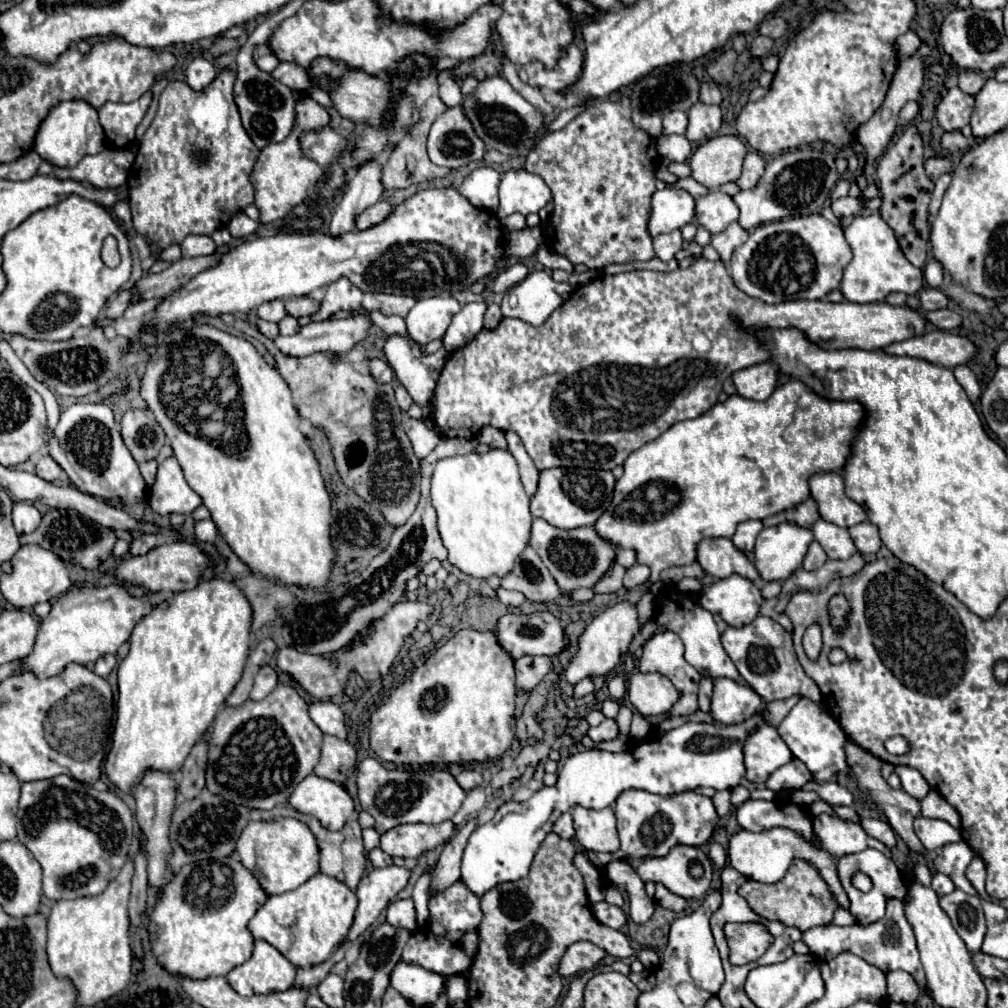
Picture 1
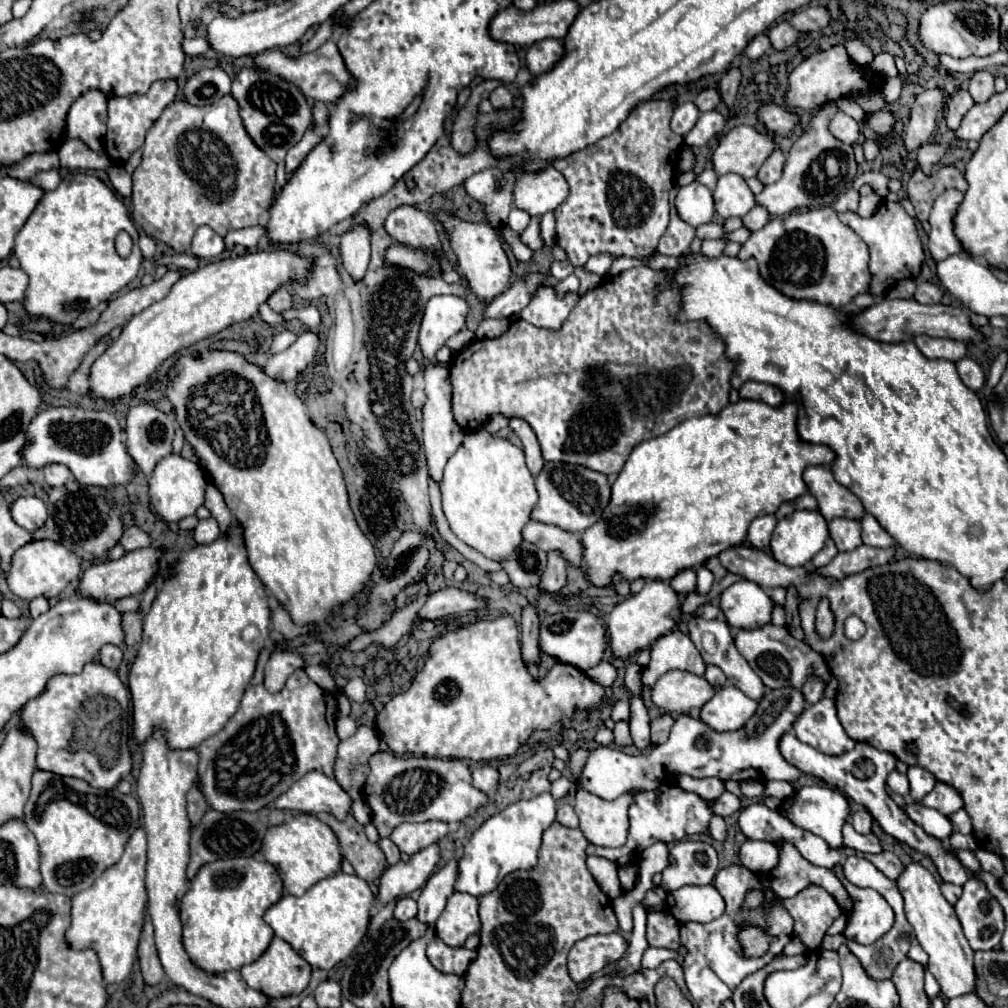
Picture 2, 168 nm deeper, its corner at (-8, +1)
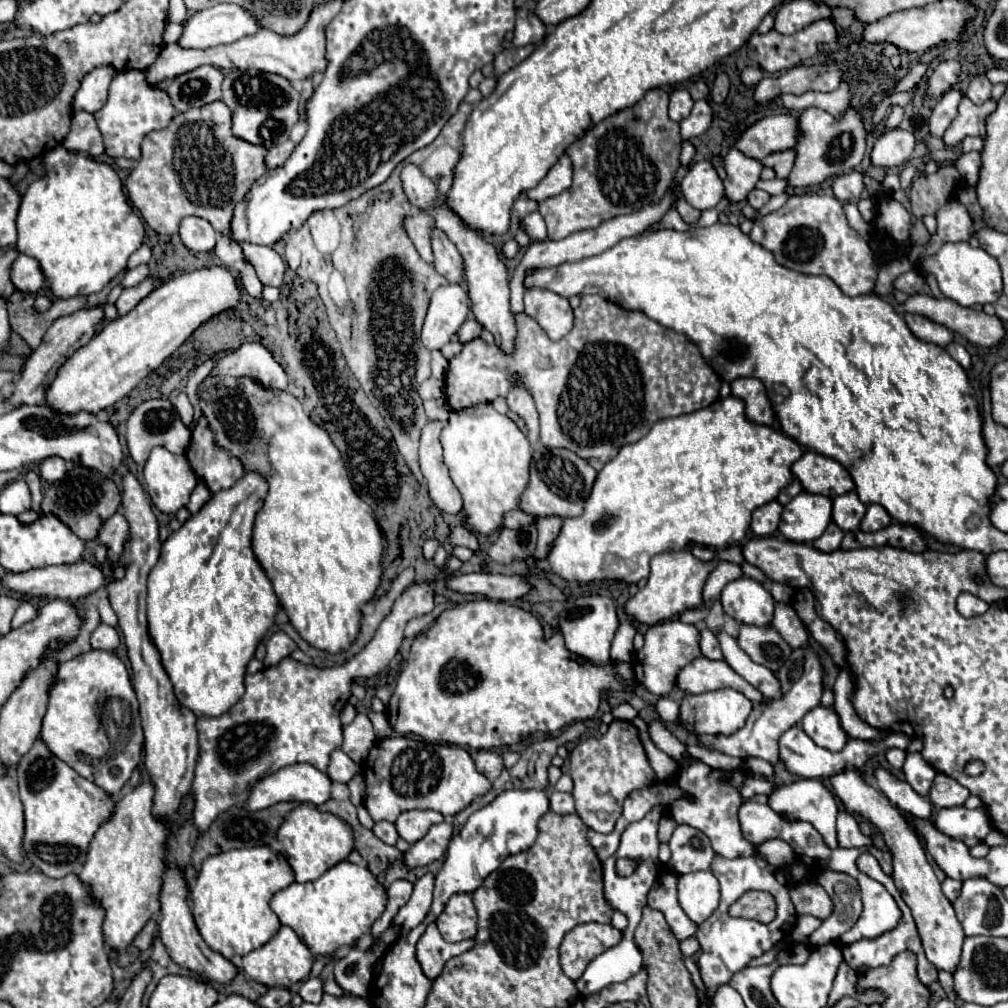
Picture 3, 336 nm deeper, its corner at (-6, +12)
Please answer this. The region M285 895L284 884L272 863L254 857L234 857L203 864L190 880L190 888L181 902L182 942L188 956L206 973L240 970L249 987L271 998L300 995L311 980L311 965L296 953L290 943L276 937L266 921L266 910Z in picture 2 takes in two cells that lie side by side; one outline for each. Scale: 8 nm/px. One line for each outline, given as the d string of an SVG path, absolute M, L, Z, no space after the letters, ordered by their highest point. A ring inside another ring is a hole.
M234 857L203 864L180 906L182 942L191 961L206 973L239 970L257 961L275 937L264 921L266 910L284 895L279 872L268 860Z
M273 937L266 952L260 956L254 963L244 965L240 970L240 974L249 987L264 993L264 995L271 998L282 998L289 995L300 995L311 980L311 965L306 959L303 959L296 953L290 943L280 939L280 937Z

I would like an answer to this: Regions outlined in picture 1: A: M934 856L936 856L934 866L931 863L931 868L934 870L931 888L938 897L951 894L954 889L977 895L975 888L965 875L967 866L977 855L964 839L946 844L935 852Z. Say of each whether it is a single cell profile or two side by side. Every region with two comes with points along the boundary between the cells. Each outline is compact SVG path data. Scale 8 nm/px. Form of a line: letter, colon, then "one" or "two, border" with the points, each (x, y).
A: two, border (934, 872), (940, 871), (945, 873), (956, 888)

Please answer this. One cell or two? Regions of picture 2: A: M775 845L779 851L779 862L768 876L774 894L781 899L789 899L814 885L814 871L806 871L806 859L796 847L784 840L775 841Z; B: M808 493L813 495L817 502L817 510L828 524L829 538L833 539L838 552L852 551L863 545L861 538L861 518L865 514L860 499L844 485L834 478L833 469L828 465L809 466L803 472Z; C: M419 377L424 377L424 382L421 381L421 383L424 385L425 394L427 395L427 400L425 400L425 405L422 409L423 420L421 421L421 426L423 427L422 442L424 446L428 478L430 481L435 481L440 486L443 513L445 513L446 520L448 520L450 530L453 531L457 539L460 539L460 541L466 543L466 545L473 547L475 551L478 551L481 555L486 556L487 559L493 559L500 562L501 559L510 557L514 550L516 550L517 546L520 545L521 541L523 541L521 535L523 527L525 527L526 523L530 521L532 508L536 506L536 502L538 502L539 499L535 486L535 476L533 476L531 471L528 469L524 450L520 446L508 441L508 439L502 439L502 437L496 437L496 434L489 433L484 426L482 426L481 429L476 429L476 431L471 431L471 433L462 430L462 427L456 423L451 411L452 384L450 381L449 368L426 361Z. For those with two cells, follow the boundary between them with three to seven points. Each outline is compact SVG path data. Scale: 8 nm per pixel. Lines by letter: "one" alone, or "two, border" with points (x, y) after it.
A: one
B: two, border (860, 520), (857, 518), (836, 517), (827, 522)
C: two, border (465, 432), (459, 445), (445, 460), (442, 469), (442, 479), (439, 484)

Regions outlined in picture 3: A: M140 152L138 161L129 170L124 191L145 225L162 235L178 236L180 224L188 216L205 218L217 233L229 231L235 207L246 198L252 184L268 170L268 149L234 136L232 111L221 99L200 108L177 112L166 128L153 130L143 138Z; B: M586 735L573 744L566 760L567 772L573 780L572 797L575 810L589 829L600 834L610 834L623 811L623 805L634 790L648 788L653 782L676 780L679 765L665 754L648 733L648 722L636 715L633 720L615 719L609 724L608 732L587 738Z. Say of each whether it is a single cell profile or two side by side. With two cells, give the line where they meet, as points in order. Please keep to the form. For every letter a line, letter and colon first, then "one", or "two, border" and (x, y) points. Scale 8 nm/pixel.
A: one
B: two, border (631, 721), (638, 732), (647, 761), (657, 780)

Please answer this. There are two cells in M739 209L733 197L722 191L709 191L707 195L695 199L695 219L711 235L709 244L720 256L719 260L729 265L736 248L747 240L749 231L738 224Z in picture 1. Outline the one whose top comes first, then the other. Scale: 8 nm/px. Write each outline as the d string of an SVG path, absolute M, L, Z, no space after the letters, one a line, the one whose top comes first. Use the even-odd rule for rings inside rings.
M709 191L707 195L695 199L694 222L704 227L712 236L724 232L738 218L739 209L729 194Z
M737 221L729 224L728 228L720 234L714 234L709 244L714 247L720 256L719 260L725 265L729 265L730 260L736 248L739 248L747 240L749 231L744 230Z

